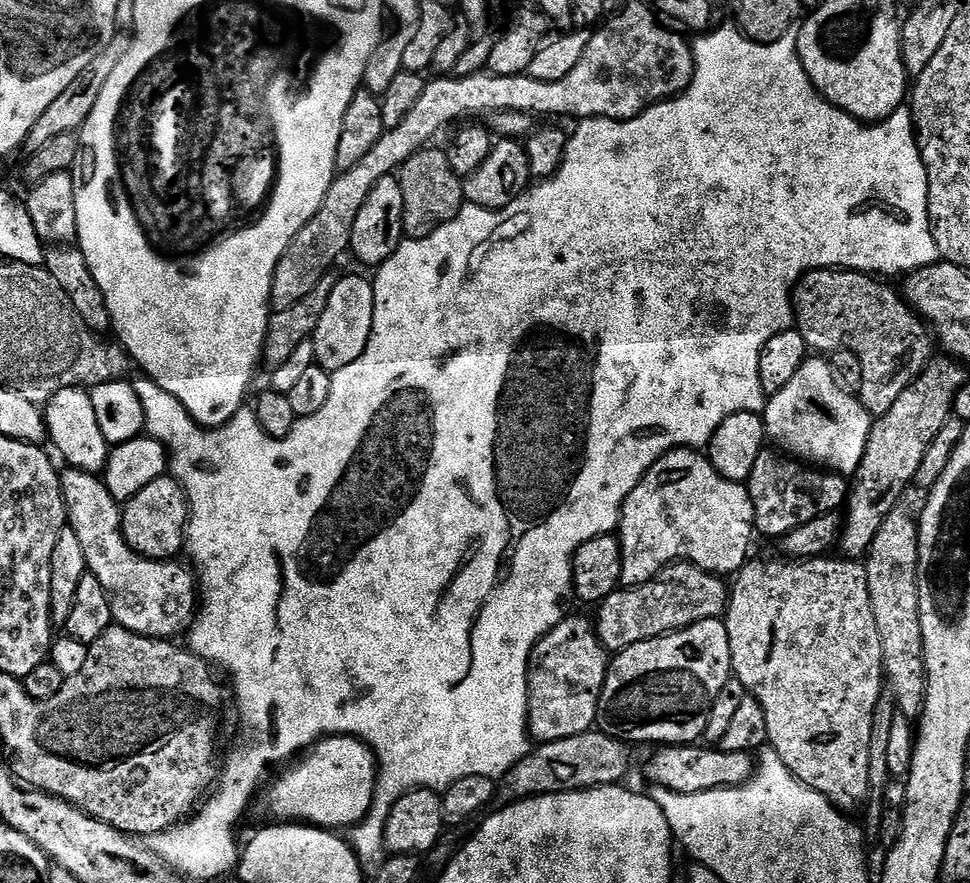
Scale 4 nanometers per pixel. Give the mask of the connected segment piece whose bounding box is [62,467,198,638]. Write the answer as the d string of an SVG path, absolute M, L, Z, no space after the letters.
M69 467L62 476L64 500L68 503L68 518L71 531L76 533L88 553L91 571L100 577L112 593L115 603L124 607L123 627L131 632L141 632L153 638L176 638L180 631L191 625L198 612L198 580L193 569L179 564L179 559L152 560L137 552L124 536L122 527L122 508L107 488L105 481L95 472L83 472L80 468Z

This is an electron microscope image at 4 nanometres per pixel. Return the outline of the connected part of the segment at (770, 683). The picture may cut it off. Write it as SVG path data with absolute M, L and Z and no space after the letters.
M831 555L813 556L811 558L784 558L777 564L763 564L753 559L744 565L735 577L736 588L731 589L730 599L726 609L726 623L730 634L730 650L732 663L737 669L744 668L745 677L752 676L755 695L766 710L768 723L768 738L771 747L778 753L786 767L817 792L824 793L841 809L849 810L855 804L864 804L872 792L872 735L878 732L878 709L885 695L886 657L884 642L880 637L876 611L870 596L870 582L867 567L856 558L839 558L831 560Z

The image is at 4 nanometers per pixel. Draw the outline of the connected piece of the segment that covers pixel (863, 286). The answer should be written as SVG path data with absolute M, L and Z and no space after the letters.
M818 268L803 285L804 293L798 296L799 319L800 316L804 319L803 327L813 337L841 340L845 349L855 351L859 357L859 371L864 371L867 403L876 410L900 397L920 377L934 356L925 317L888 284L891 283L866 272Z

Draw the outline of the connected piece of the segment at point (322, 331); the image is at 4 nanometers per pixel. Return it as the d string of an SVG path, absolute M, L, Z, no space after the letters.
M341 275L332 288L326 314L322 316L322 322L318 322L316 331L310 337L316 347L316 363L326 371L334 373L342 370L342 366L350 366L350 362L358 362L358 358L362 358L362 350L366 350L370 342L375 309L375 283L369 277L367 280L364 276Z

